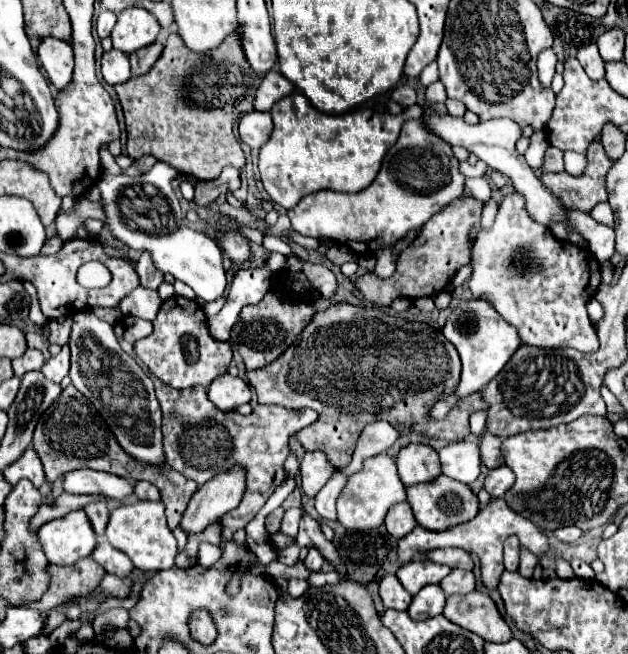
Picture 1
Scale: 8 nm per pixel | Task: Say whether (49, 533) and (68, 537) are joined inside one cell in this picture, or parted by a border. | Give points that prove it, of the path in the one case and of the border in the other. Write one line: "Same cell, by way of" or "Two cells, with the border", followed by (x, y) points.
Same cell, by way of (59, 535)

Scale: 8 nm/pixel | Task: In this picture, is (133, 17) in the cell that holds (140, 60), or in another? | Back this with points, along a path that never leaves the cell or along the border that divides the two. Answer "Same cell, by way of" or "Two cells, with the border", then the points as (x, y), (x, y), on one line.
Two cells, with the border (129, 56), (130, 54), (133, 54), (135, 51), (141, 50), (143, 49), (143, 47), (148, 47), (149, 45), (155, 43), (155, 41), (161, 39)

